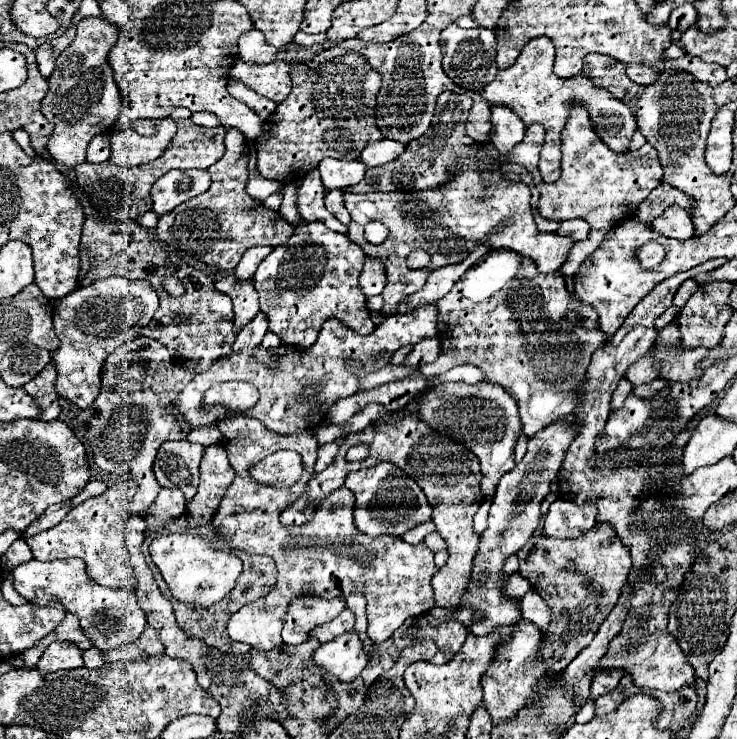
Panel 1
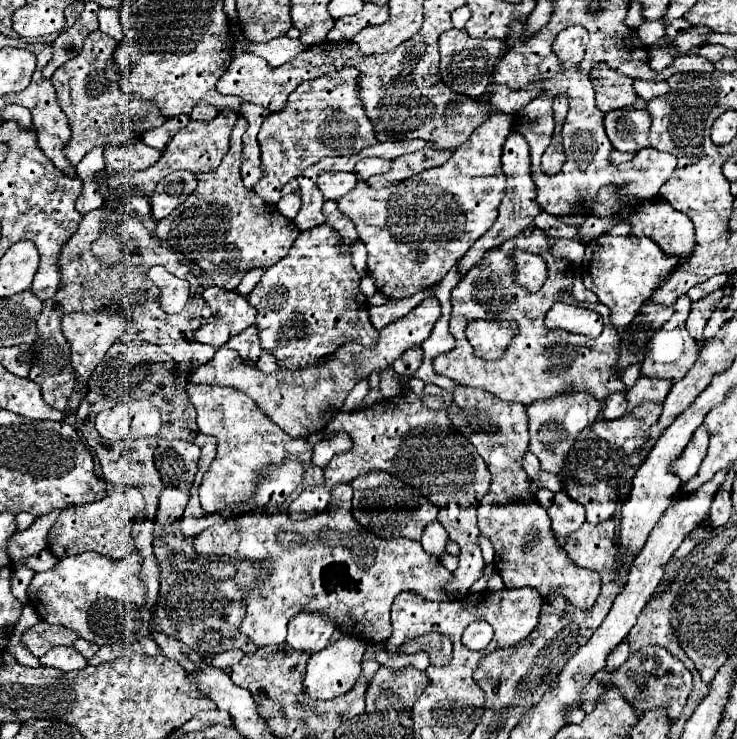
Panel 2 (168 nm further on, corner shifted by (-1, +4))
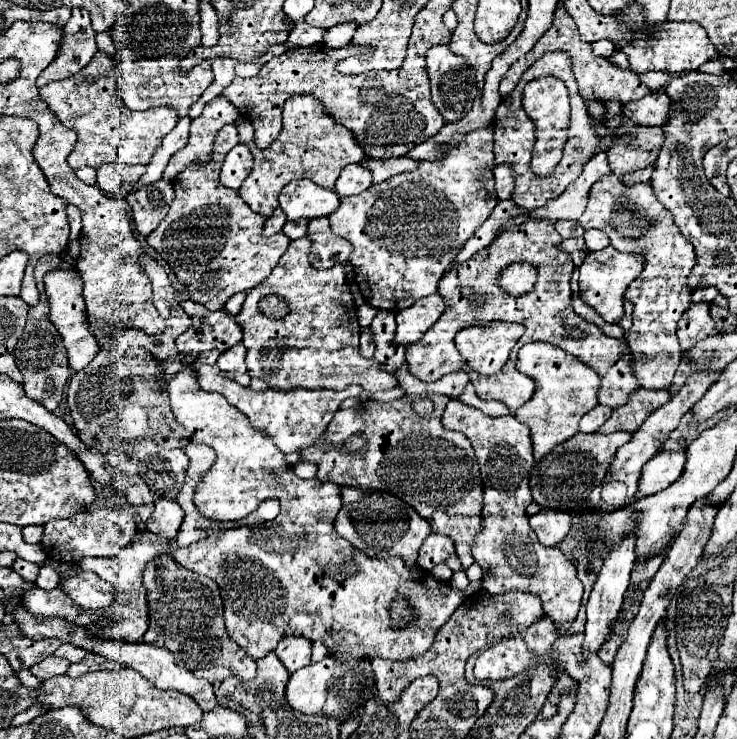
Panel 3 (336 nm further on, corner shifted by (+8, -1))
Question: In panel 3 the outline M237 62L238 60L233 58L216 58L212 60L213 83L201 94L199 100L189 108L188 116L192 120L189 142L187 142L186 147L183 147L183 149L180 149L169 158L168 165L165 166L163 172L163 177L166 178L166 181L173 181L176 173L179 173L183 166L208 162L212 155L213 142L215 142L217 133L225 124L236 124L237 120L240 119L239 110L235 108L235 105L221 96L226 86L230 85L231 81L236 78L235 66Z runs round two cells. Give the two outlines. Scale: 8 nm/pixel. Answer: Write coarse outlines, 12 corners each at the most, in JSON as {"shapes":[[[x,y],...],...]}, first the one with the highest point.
{"shapes":[[[233,58],[212,60],[213,83],[189,108],[191,120],[236,78]],[[220,95],[192,120],[187,146],[163,172],[173,181],[183,166],[208,162],[217,133],[239,110]]]}

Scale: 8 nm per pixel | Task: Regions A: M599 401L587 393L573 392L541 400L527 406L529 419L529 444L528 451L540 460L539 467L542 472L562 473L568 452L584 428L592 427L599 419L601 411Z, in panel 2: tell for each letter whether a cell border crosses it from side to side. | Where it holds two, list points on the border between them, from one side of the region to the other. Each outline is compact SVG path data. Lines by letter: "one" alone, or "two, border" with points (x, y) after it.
A: one

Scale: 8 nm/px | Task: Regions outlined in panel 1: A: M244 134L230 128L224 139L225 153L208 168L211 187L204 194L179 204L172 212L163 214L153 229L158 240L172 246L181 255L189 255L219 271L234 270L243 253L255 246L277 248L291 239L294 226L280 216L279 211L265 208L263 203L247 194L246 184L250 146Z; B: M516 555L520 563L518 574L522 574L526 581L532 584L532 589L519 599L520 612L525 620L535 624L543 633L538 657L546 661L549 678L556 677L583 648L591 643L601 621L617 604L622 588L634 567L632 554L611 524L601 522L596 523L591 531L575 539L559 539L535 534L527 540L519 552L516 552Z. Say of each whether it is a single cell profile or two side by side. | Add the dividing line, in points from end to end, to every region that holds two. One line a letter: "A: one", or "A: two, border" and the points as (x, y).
A: one
B: two, border (532, 589), (542, 597), (551, 612), (551, 619), (544, 633)

